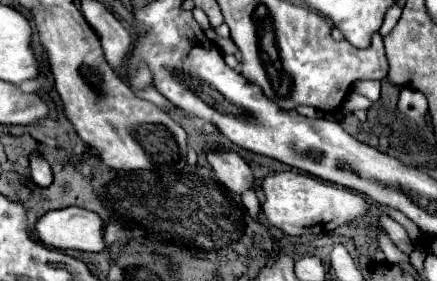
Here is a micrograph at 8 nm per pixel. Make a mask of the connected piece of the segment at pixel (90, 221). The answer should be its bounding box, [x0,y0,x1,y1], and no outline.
[36,207,110,253]

